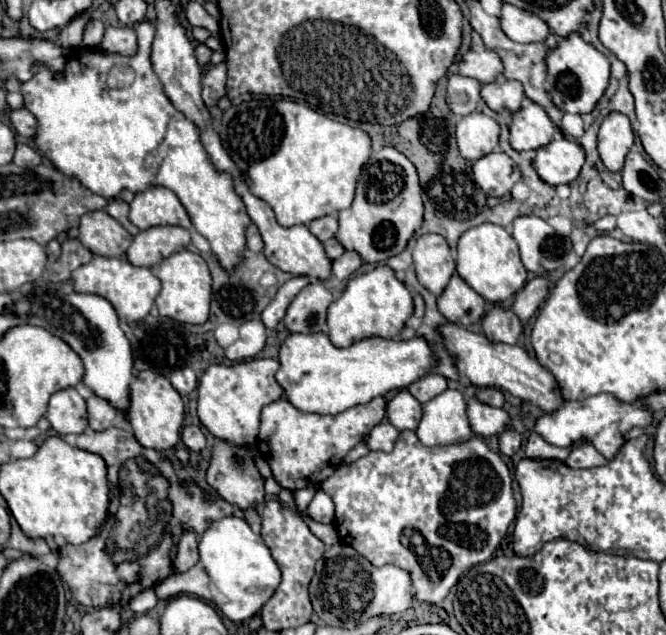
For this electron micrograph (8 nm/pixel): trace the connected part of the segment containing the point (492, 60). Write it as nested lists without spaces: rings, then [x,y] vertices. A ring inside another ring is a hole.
[[[468,51],[460,61],[460,75],[472,77],[480,83],[492,83],[504,71],[500,57],[494,51]]]

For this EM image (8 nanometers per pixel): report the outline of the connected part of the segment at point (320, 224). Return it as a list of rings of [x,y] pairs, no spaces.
[[[336,215],[320,217],[320,219],[314,219],[308,227],[310,227],[310,231],[324,243],[324,241],[328,241],[330,237],[336,235],[336,231],[338,231],[338,219],[336,219]]]

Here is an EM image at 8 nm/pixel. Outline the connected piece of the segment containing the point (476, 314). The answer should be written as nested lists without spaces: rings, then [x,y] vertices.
[[[454,275],[444,293],[438,297],[438,309],[448,321],[470,327],[484,317],[486,301],[472,287],[468,287],[460,275]]]

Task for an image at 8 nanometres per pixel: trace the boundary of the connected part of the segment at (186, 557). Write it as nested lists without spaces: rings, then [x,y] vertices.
[[[192,531],[184,533],[178,541],[178,553],[176,553],[176,559],[174,559],[174,569],[176,573],[184,573],[188,571],[192,565],[196,565],[200,559],[198,555],[198,539]]]

